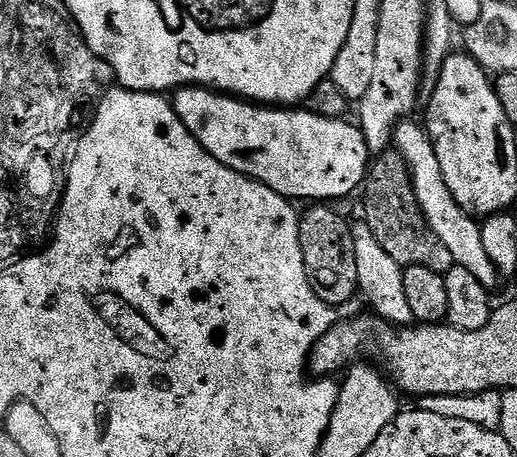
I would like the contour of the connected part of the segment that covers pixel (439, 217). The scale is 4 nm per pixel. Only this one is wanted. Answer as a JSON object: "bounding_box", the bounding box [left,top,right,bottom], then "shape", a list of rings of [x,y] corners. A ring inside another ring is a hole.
{"bounding_box":[392,120,499,288],"shape":[[[405,120],[400,123],[393,134],[392,145],[409,165],[415,196],[419,200],[421,211],[429,227],[439,236],[439,240],[447,244],[447,250],[451,252],[454,263],[467,268],[486,288],[493,288],[499,281],[499,275],[491,256],[487,256],[487,251],[483,249],[483,236],[478,219],[468,214],[457,203],[455,196],[451,196],[451,188],[447,188],[447,180],[443,180],[443,168],[439,168],[439,156],[435,156],[435,144],[428,129],[422,123],[420,126],[413,121]]]}

